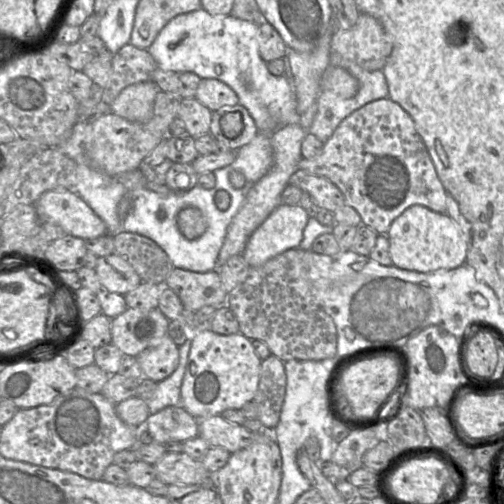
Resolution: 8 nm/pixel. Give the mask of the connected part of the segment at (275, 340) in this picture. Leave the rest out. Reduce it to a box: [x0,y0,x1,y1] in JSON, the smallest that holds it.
[226,248,337,362]

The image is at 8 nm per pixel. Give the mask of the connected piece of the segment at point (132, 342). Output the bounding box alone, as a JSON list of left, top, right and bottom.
[111,308,169,357]

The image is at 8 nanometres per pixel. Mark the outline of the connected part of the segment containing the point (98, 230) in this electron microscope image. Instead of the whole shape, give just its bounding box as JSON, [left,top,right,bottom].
[36,189,108,240]

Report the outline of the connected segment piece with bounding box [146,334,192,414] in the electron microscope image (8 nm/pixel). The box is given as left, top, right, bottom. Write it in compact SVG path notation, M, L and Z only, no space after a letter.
M192 334L185 343L179 346L179 365L166 379L158 382L157 389L152 398L147 402L150 414L155 414L168 406L182 405L181 385L183 382L189 352L192 345Z

